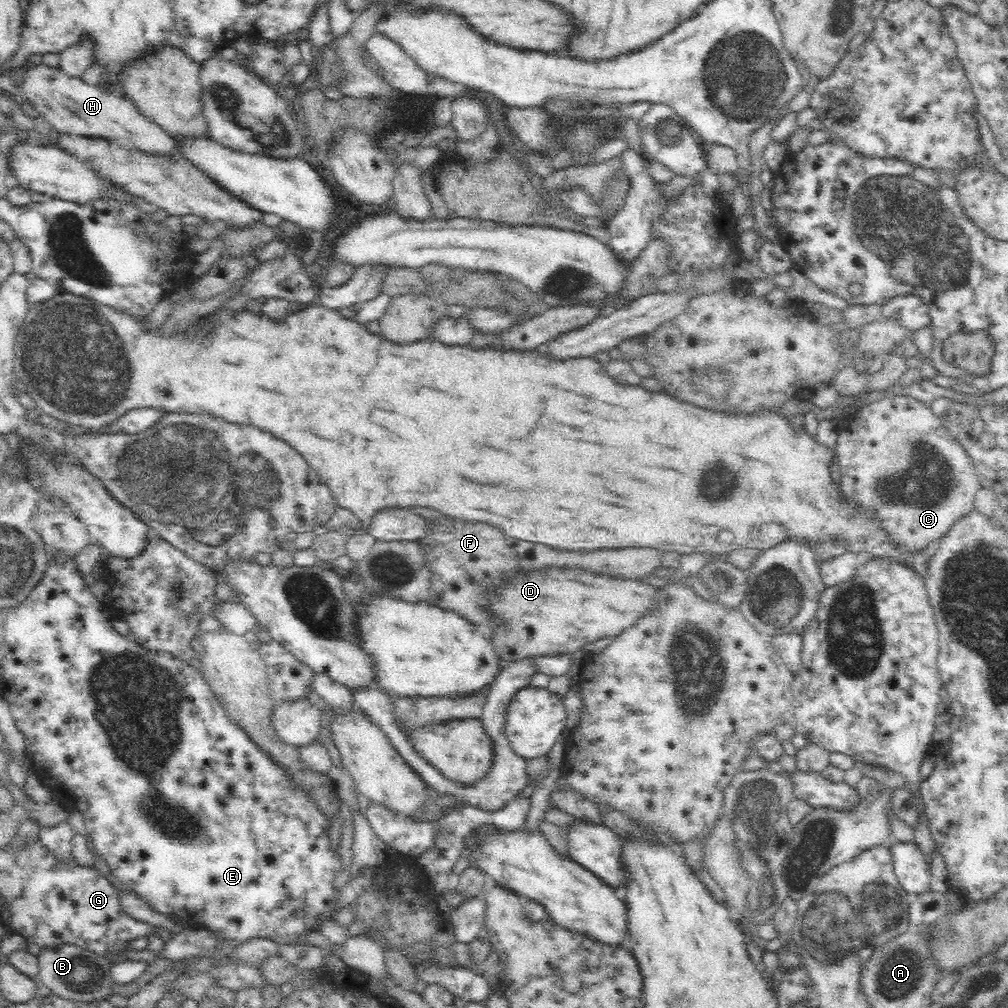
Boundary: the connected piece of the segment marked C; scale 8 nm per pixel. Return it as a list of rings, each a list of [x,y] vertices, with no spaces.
[[[889,395],[882,400],[868,402],[838,425],[840,428],[834,429],[834,471],[835,476],[842,474],[840,478],[836,478],[840,480],[842,498],[847,506],[854,508],[856,515],[861,512],[867,522],[873,522],[893,549],[906,552],[910,556],[922,554],[924,550],[928,552],[958,518],[974,509],[975,496],[982,485],[974,461],[931,404],[909,395]]]

